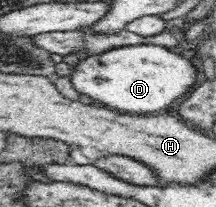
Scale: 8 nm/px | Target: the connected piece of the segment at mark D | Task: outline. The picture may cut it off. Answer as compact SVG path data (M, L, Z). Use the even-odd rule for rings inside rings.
M127 45L110 49L100 55L89 55L84 61L76 65L76 69L71 71L72 86L76 88L78 94L87 95L95 103L114 107L114 111L130 111L130 114L150 115L152 111L166 109L168 105L176 103L180 97L184 97L190 89L196 85L198 80L199 67L196 67L191 60L180 55L179 50L170 50L159 45Z

